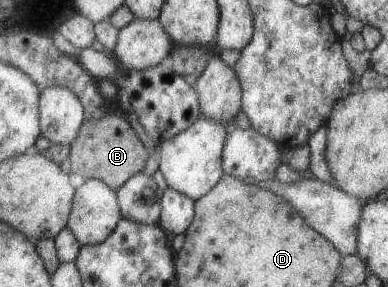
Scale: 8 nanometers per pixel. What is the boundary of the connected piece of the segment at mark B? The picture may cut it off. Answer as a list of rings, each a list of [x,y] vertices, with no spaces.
[[[106,112],[100,119],[84,120],[75,140],[69,146],[69,159],[66,169],[78,173],[84,180],[103,181],[116,191],[129,177],[143,171],[146,158],[151,152],[144,148],[128,120],[122,115]]]

